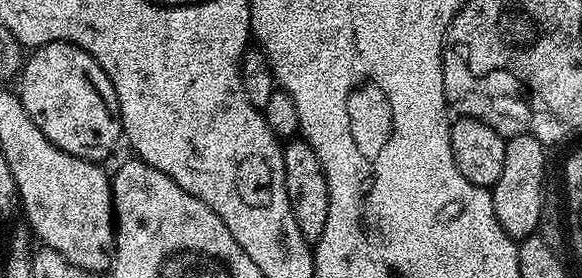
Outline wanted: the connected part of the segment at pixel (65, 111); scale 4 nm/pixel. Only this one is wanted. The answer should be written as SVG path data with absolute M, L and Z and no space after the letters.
M55 40L40 48L31 49L30 55L20 69L19 84L18 95L26 114L34 118L38 130L42 130L44 137L54 146L66 150L66 154L74 154L83 160L104 162L104 159L115 150L116 143L121 143L118 94L114 94L114 86L106 70L102 70L102 66L98 66L98 62L94 62L94 58L78 46Z

